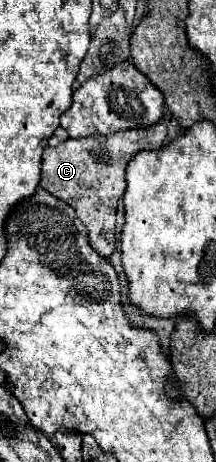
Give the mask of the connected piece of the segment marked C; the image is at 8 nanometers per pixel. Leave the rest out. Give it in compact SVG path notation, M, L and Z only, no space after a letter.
M162 122L146 130L128 130L102 138L94 134L90 138L66 140L56 148L46 148L42 158L42 178L40 186L74 206L78 220L88 230L90 246L104 258L114 252L114 224L116 224L116 204L126 188L126 166L140 150L156 150L166 142L166 126Z

